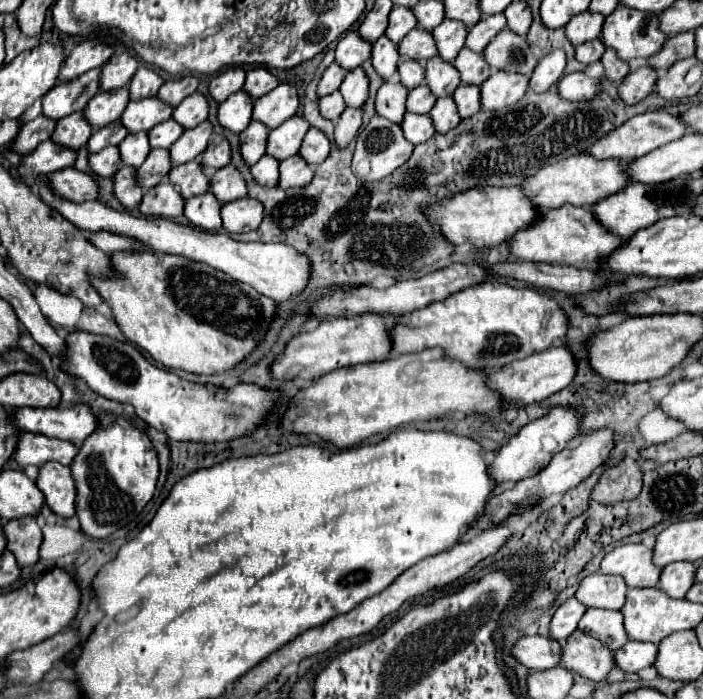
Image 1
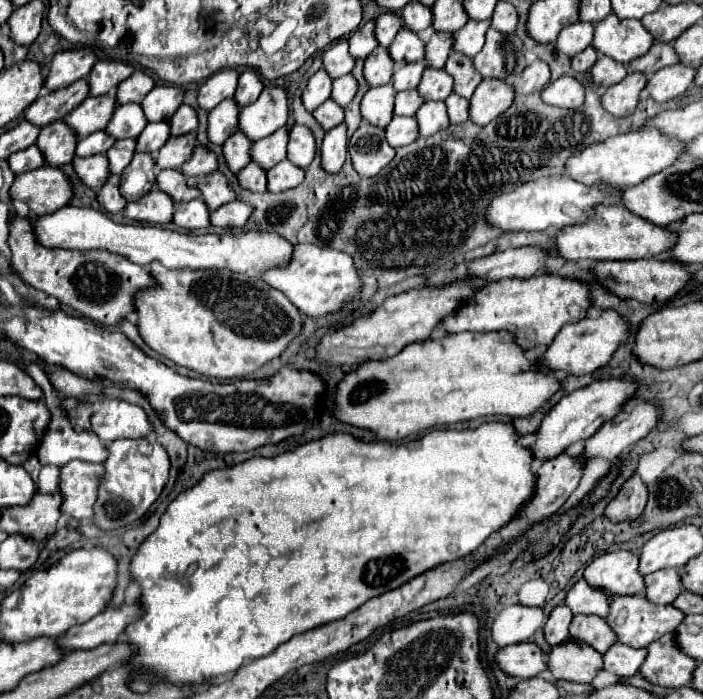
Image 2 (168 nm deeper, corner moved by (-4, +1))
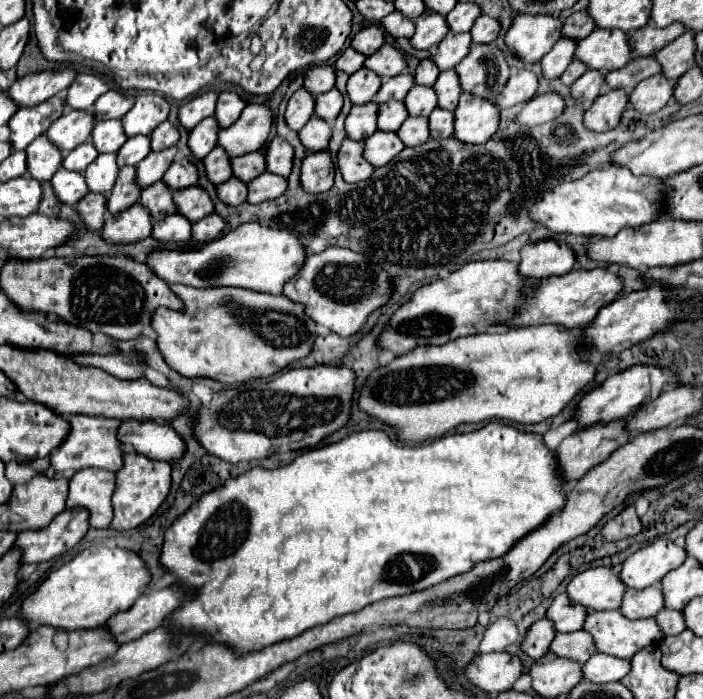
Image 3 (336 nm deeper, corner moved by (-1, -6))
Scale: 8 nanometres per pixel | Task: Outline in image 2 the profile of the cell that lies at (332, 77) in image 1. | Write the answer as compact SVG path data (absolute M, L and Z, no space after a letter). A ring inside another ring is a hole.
M321 69L317 73L313 73L307 81L307 87L301 95L303 107L313 113L323 101L329 99L329 91L331 91L331 79L327 73L321 73Z

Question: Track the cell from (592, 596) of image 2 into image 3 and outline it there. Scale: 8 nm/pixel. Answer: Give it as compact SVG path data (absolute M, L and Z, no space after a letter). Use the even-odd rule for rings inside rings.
M558 594L546 612L546 616L554 622L558 632L580 630L584 626L586 614L586 608L582 604L572 604L566 594Z

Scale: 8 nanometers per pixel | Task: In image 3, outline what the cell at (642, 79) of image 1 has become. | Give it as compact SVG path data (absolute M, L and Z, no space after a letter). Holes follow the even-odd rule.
M608 90L586 110L584 124L594 132L608 132L618 126L626 104L628 94L624 90Z

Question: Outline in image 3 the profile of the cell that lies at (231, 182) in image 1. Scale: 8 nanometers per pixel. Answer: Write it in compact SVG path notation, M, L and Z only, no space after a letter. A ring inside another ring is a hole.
M190 186L184 190L176 190L174 202L178 204L178 212L182 212L192 222L198 222L204 216L210 216L214 212L214 202L202 186Z

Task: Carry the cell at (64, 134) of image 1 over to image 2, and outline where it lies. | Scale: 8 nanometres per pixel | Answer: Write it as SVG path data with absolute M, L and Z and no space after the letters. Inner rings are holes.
M55 121L47 127L41 127L37 145L51 167L61 167L73 161L77 137L63 121Z

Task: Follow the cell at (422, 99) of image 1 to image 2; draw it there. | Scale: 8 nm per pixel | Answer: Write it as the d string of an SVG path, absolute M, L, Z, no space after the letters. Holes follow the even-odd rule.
M417 89L411 91L401 91L395 97L395 107L393 107L393 115L415 115L415 111L421 107L423 99L419 97Z

